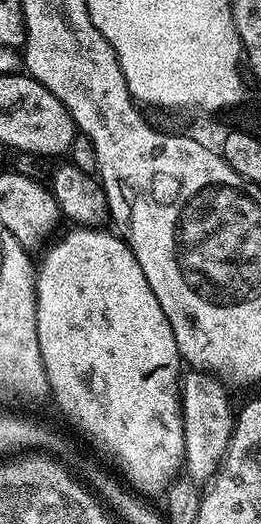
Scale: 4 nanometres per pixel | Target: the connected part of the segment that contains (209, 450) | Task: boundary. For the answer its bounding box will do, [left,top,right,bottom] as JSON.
[181,371,234,487]

